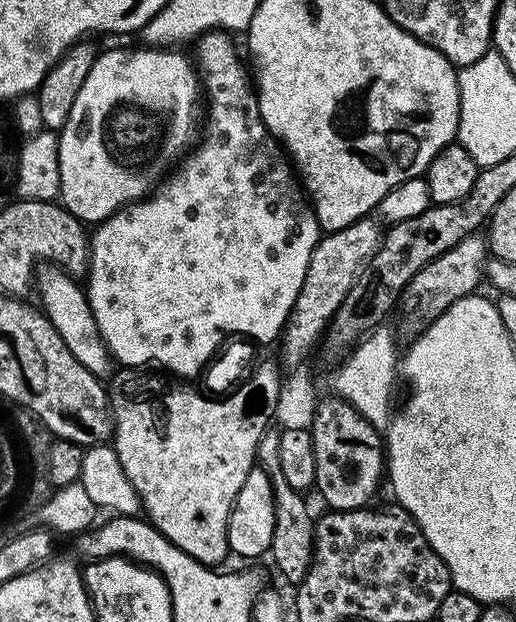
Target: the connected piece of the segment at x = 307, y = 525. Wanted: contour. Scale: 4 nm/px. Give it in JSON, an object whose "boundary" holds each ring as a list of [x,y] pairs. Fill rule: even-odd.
{"boundary":[[[270,428],[261,437],[261,443],[257,449],[256,465],[272,476],[273,503],[275,504],[275,536],[271,536],[271,548],[269,554],[277,565],[277,570],[290,584],[296,584],[303,580],[307,574],[307,568],[313,559],[313,523],[314,515],[309,515],[309,506],[305,503],[306,495],[300,490],[291,488],[280,472],[279,466],[279,440],[280,433]]]}

